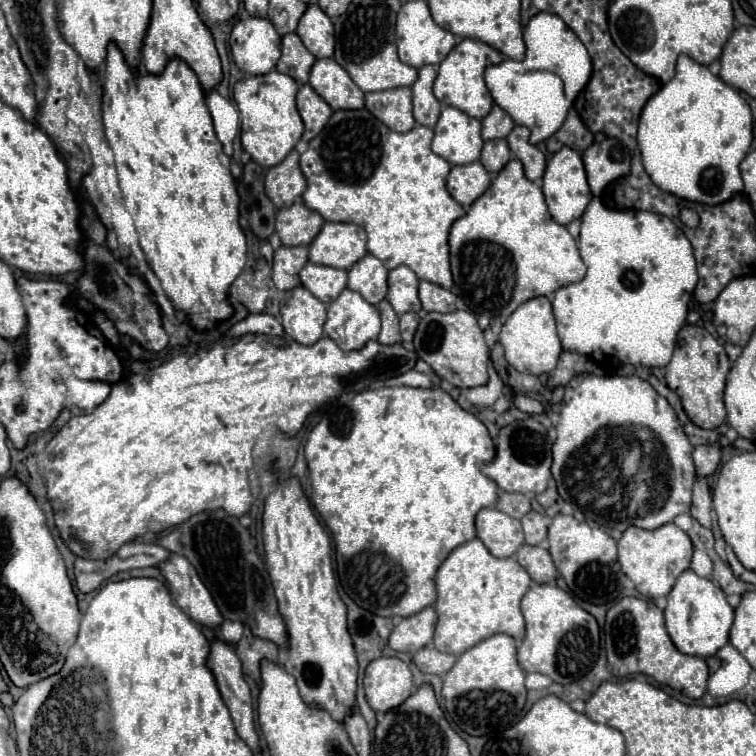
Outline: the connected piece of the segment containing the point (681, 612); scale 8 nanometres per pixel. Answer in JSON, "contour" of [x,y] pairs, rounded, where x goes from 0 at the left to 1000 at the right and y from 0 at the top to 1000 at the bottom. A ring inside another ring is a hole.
{"contour":[[[907,754],[894,765],[894,772],[884,786],[878,817],[884,839],[902,865],[937,870],[944,868],[958,852],[963,852],[963,836],[971,820],[971,807],[960,796],[958,783],[942,767],[926,765],[918,757]]]}

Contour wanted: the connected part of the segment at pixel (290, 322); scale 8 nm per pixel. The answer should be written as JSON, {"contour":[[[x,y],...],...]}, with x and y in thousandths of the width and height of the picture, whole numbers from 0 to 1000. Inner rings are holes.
{"contour":[[[392,378],[376,389],[370,418],[376,439],[392,452],[410,458],[426,444],[431,426],[431,402],[413,392],[402,378]]]}

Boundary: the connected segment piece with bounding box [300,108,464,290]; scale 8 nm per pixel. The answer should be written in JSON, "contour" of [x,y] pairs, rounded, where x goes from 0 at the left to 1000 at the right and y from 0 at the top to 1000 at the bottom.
{"contour":[[[484,143],[444,146],[429,172],[410,185],[407,198],[397,206],[397,222],[407,241],[399,262],[402,270],[421,280],[429,291],[479,299],[487,312],[487,333],[503,341],[508,354],[519,357],[534,349],[550,360],[553,370],[566,370],[595,384],[598,362],[593,349],[593,304],[603,288],[614,286],[614,275],[590,251],[595,217],[569,198],[571,180],[571,169],[556,164],[534,177],[511,172],[511,167]]]}

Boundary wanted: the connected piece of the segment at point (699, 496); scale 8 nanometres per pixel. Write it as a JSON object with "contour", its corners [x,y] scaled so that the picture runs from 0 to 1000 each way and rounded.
{"contour":[[[923,630],[923,635],[918,638],[918,653],[915,653],[915,672],[913,672],[913,680],[915,680],[915,685],[921,685],[929,696],[942,698],[939,677],[942,677],[939,643],[937,643],[937,638],[934,638],[931,630]]]}

